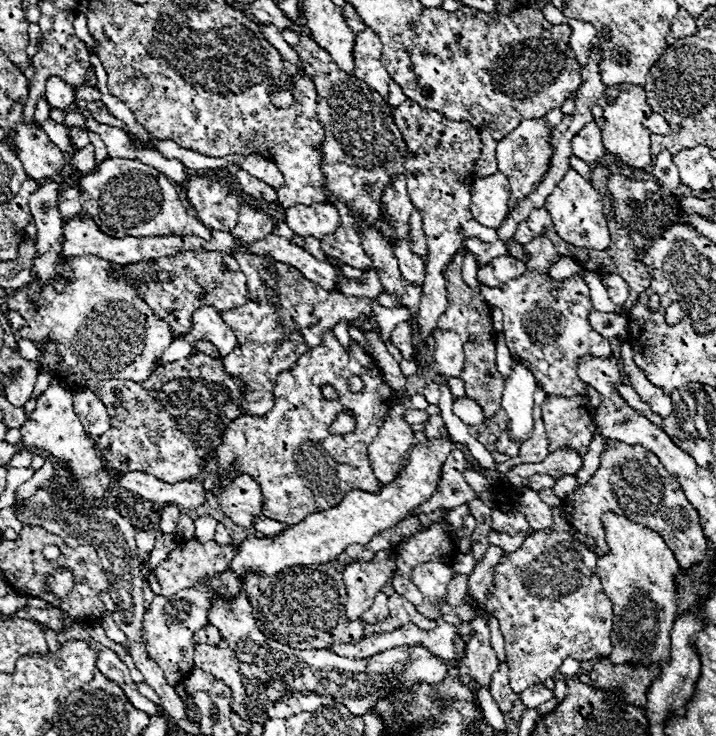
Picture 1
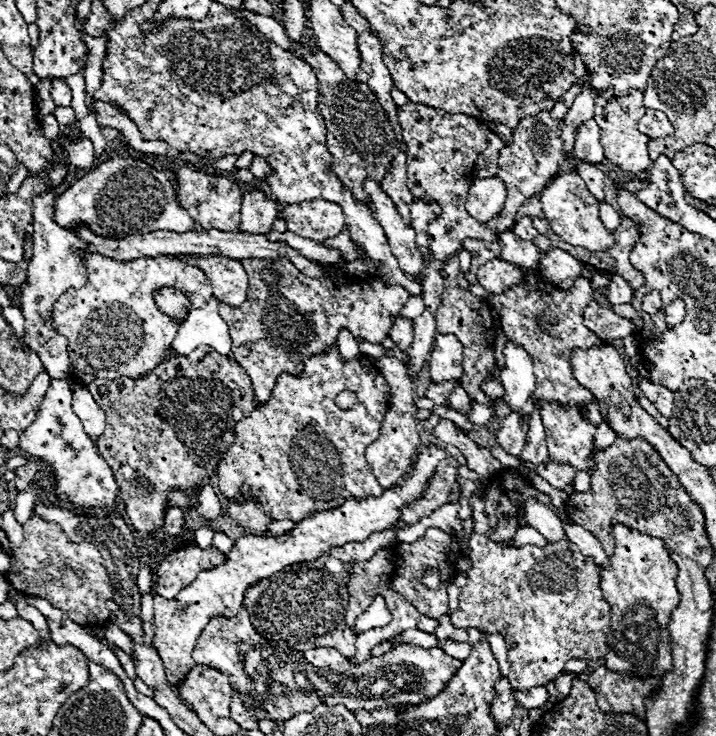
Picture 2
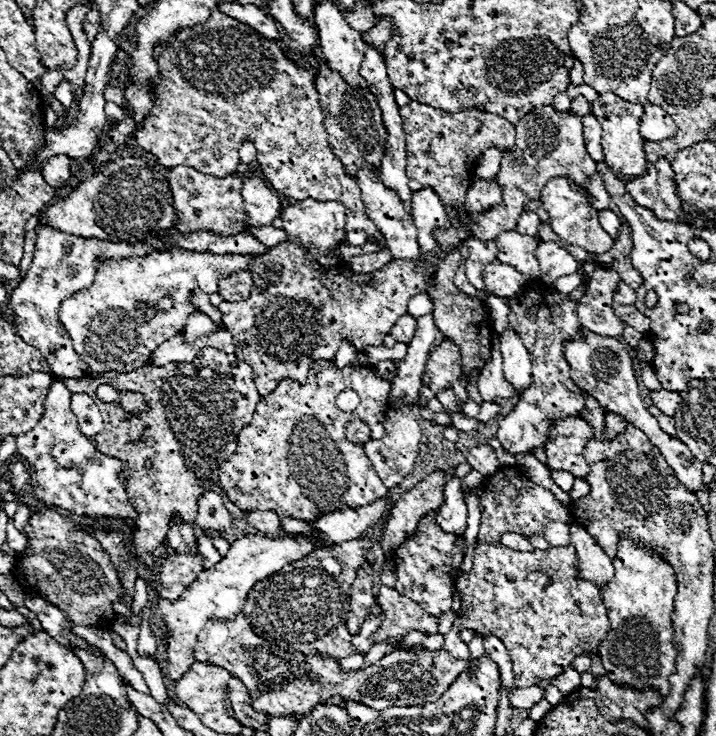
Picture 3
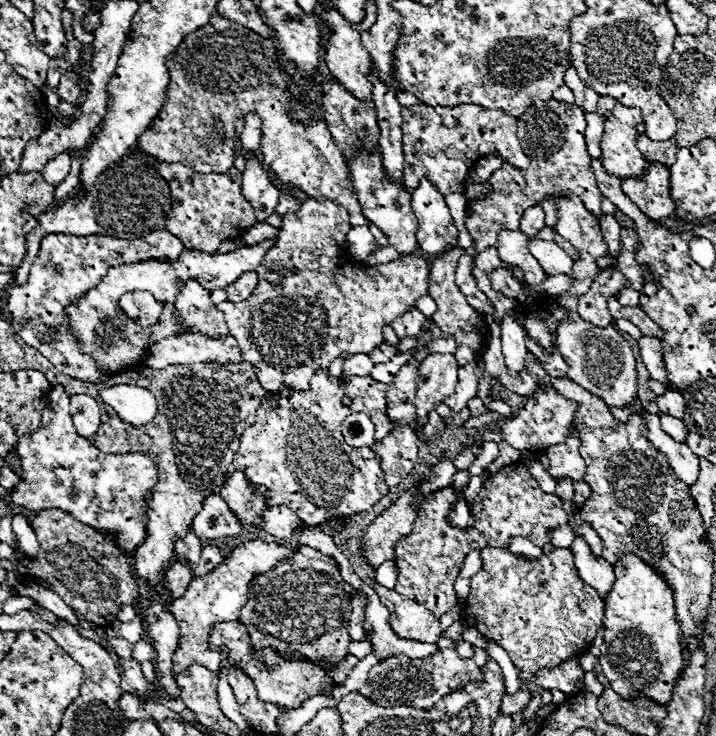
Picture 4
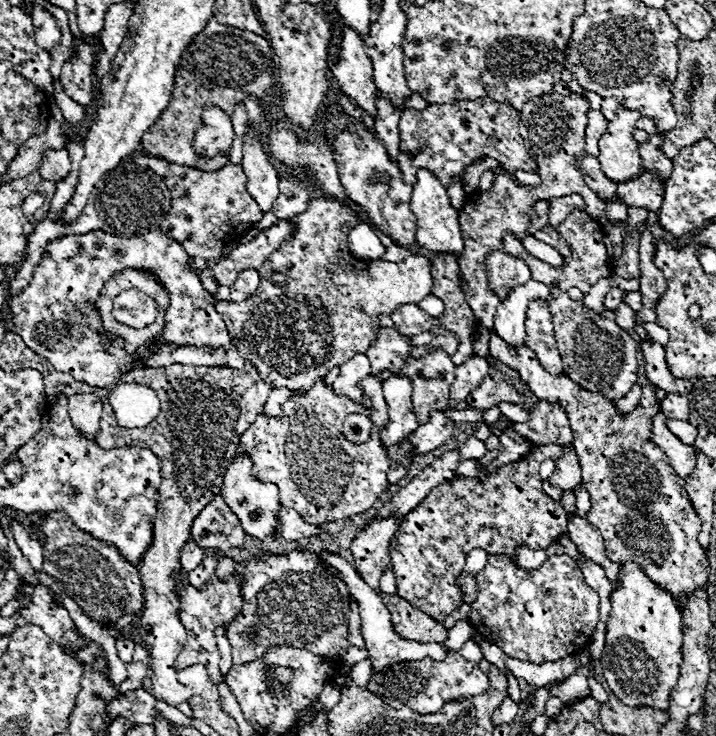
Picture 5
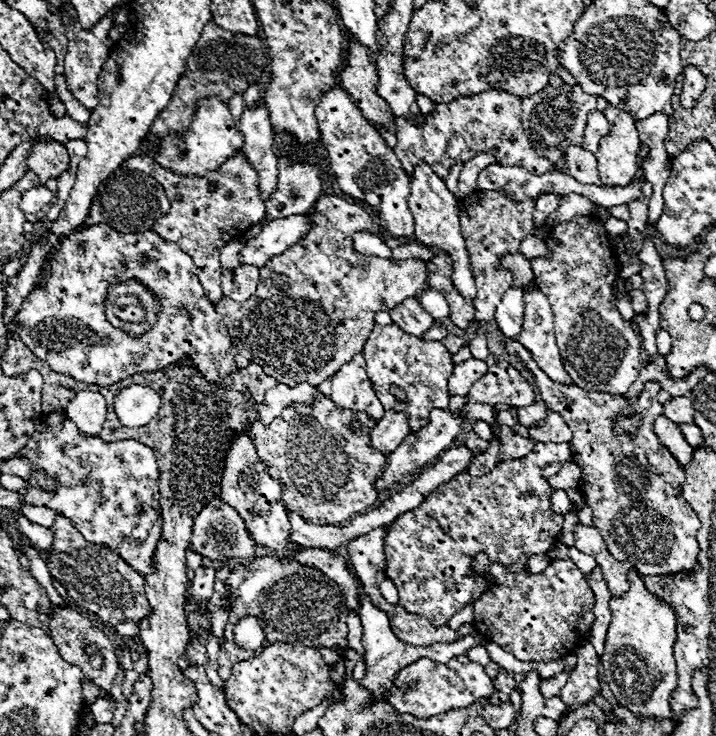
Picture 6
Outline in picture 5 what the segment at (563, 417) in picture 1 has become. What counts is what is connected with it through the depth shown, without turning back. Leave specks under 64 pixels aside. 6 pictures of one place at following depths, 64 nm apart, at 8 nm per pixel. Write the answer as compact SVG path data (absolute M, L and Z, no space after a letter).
M572 444L564 446L562 456L556 460L556 470L550 476L550 484L560 490L574 490L582 482L582 468Z

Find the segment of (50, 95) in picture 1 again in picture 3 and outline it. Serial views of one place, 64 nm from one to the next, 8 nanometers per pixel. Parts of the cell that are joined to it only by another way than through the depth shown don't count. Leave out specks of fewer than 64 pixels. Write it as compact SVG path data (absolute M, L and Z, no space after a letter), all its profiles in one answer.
M62 80L62 82L56 86L56 90L54 90L54 98L56 98L64 108L72 106L72 102L74 102L74 94L72 94L72 88L70 88L70 84L68 84L66 80Z

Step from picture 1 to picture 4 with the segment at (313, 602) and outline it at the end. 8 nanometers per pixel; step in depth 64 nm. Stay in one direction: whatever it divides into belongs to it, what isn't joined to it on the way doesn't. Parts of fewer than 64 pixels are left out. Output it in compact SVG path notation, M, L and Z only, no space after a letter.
M300 546L296 556L252 580L248 602L240 612L240 622L248 628L256 646L272 646L280 648L280 652L336 664L348 656L348 644L352 642L346 630L350 596L352 586L342 580L336 560L324 556L316 548Z

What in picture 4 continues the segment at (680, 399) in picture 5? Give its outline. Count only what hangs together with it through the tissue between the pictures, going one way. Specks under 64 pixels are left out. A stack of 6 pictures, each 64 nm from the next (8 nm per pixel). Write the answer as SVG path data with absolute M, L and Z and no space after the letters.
M666 390L662 396L656 396L656 406L660 412L668 414L668 416L674 416L674 418L682 418L684 416L684 408L686 408L686 402L684 402L684 396L680 392L672 392L672 390Z

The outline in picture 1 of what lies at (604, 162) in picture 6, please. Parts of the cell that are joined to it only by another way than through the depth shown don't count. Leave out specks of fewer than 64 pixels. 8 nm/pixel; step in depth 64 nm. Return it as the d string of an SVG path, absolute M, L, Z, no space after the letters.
M632 84L608 86L604 96L592 108L594 122L602 130L604 148L632 168L646 168L652 162L652 154L650 154L650 136L652 134L648 134L642 124L648 114L652 114L652 108L646 102L644 88L632 86Z

